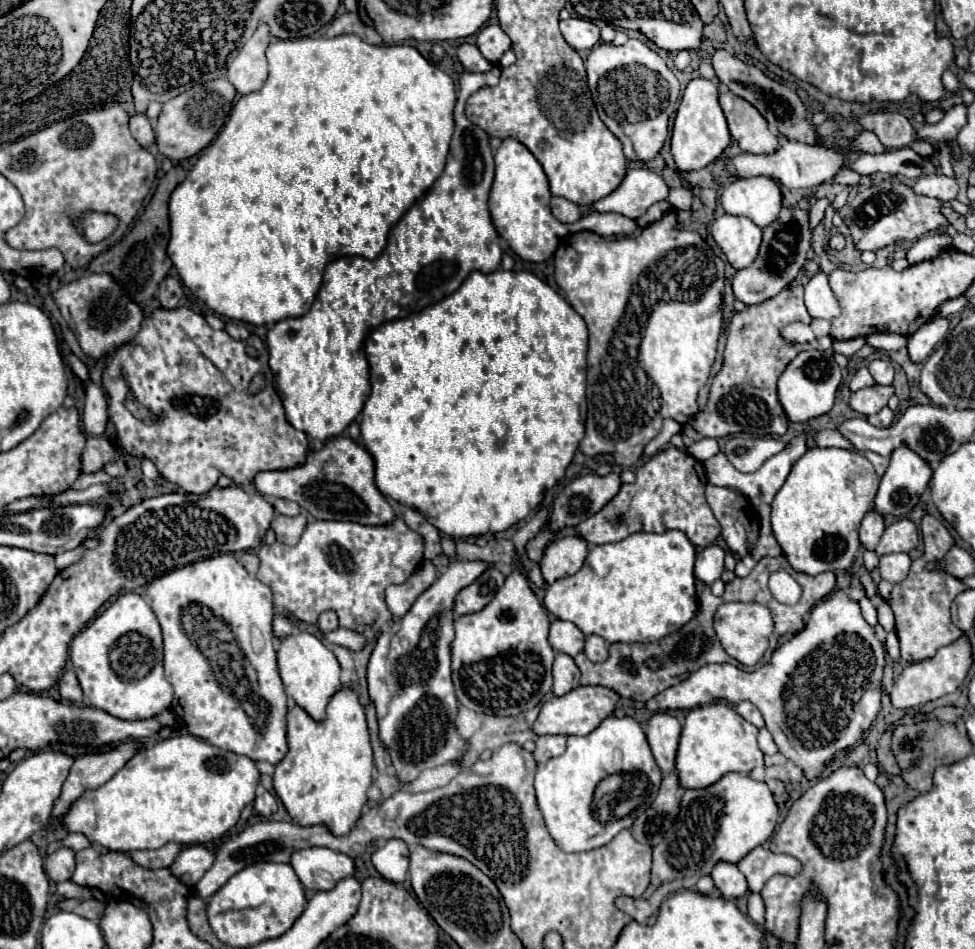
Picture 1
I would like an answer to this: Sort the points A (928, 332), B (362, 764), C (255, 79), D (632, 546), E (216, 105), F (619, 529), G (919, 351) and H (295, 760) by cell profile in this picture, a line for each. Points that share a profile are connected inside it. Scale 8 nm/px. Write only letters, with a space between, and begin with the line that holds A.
A G
B H
C
D
E
F

